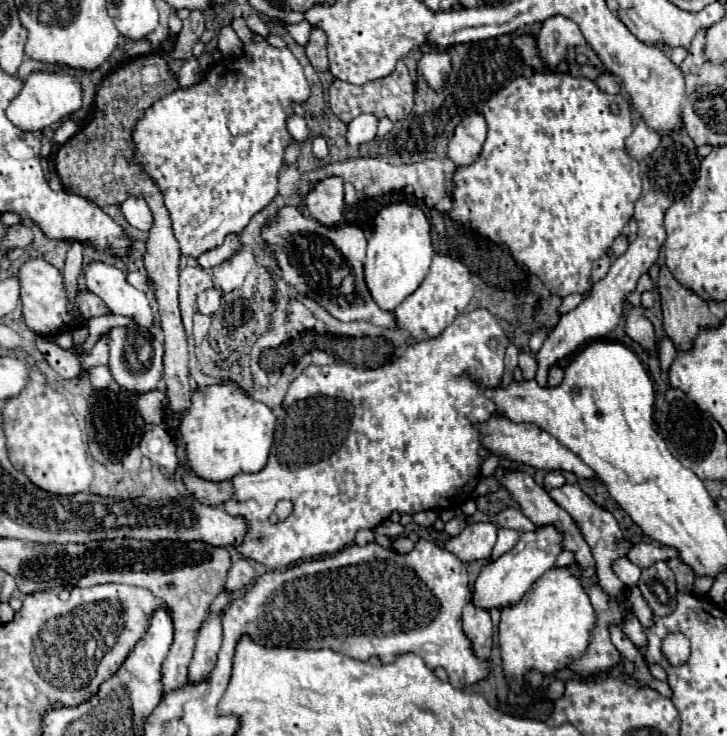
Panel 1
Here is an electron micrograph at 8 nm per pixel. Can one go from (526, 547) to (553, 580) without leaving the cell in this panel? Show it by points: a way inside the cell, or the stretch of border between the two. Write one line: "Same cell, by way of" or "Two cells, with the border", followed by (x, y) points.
Two cells, with the border (501, 610), (518, 604), (521, 598), (530, 591), (531, 586), (546, 571), (554, 567)

